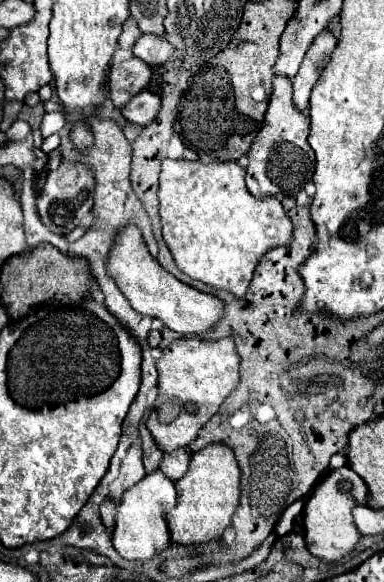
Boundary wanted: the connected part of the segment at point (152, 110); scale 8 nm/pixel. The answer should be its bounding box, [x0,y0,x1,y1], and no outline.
[121,90,161,126]

